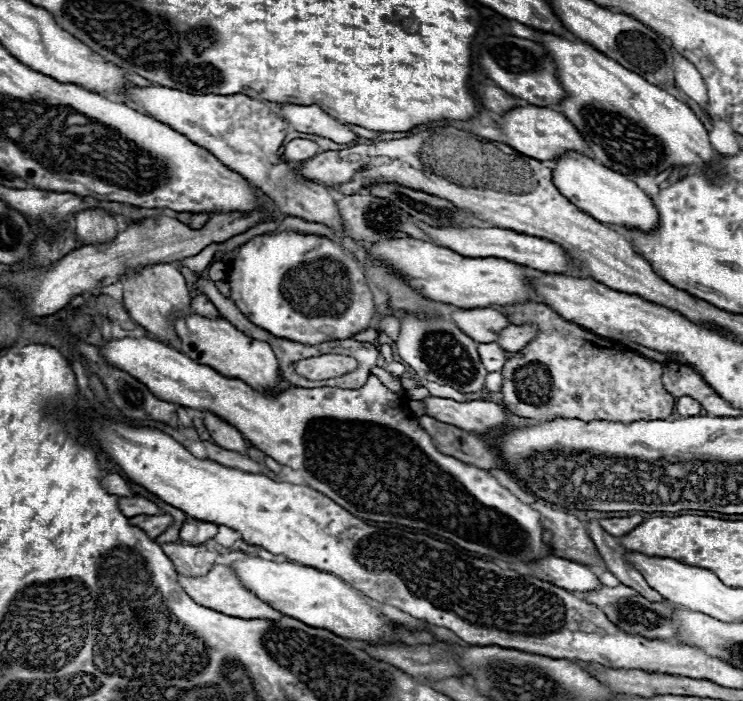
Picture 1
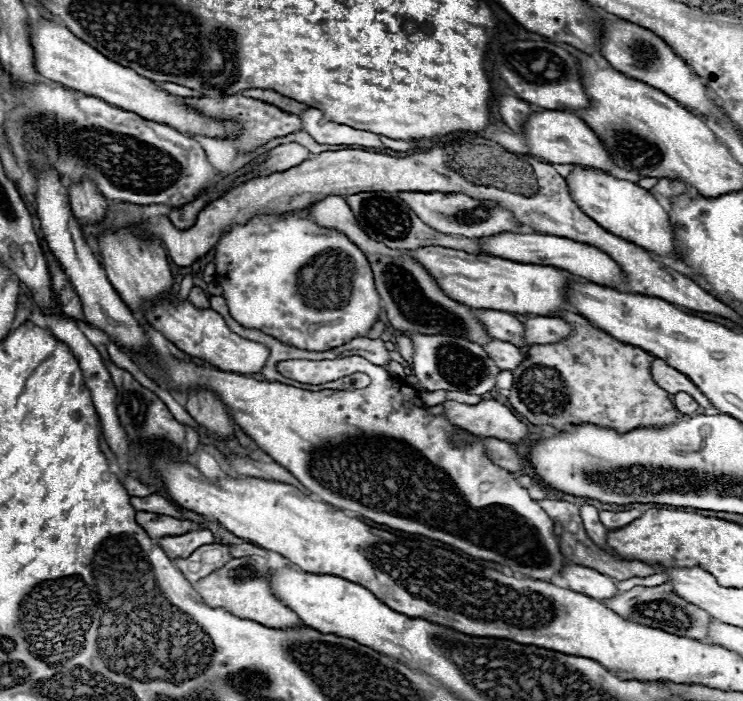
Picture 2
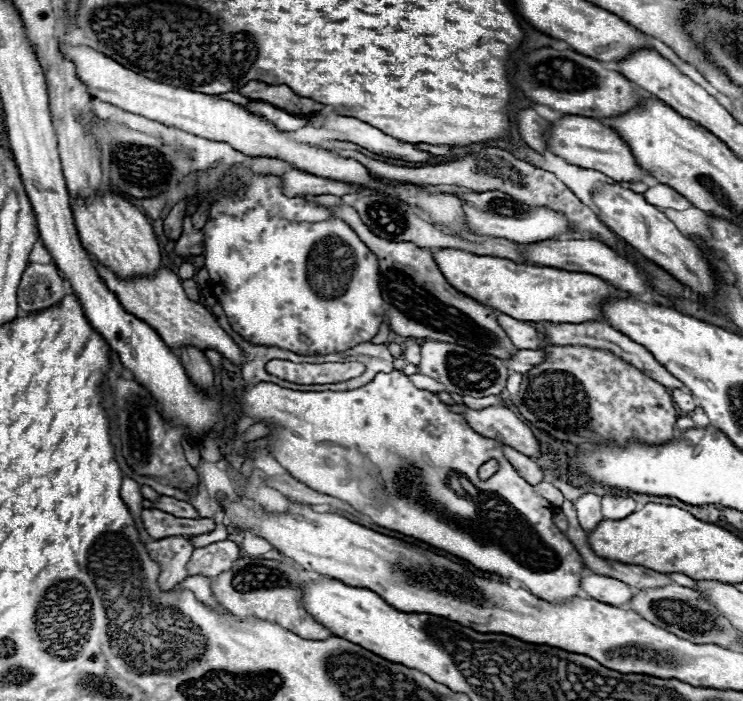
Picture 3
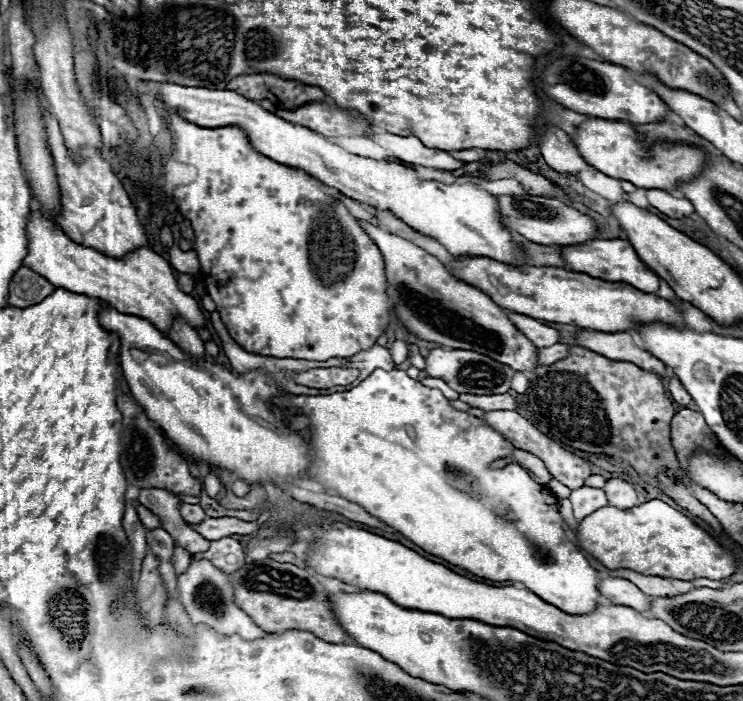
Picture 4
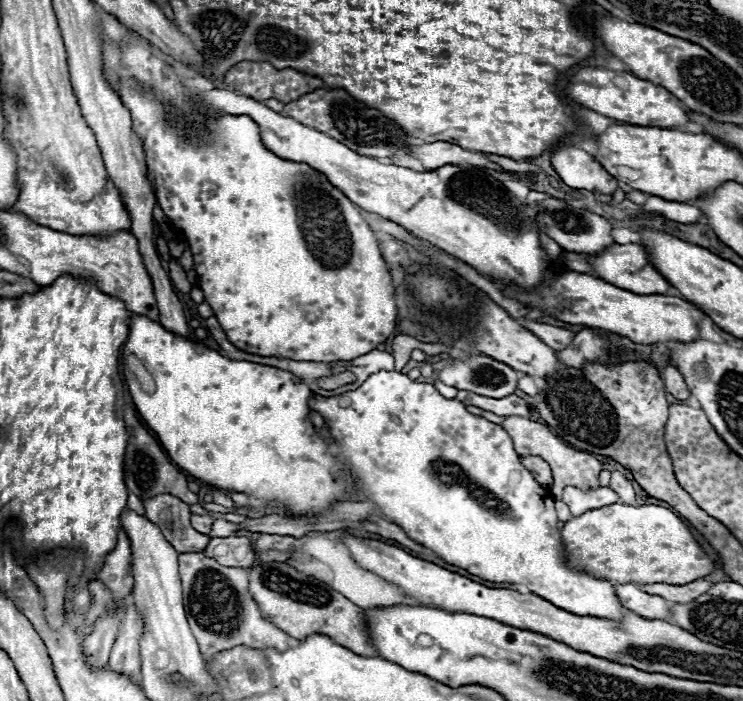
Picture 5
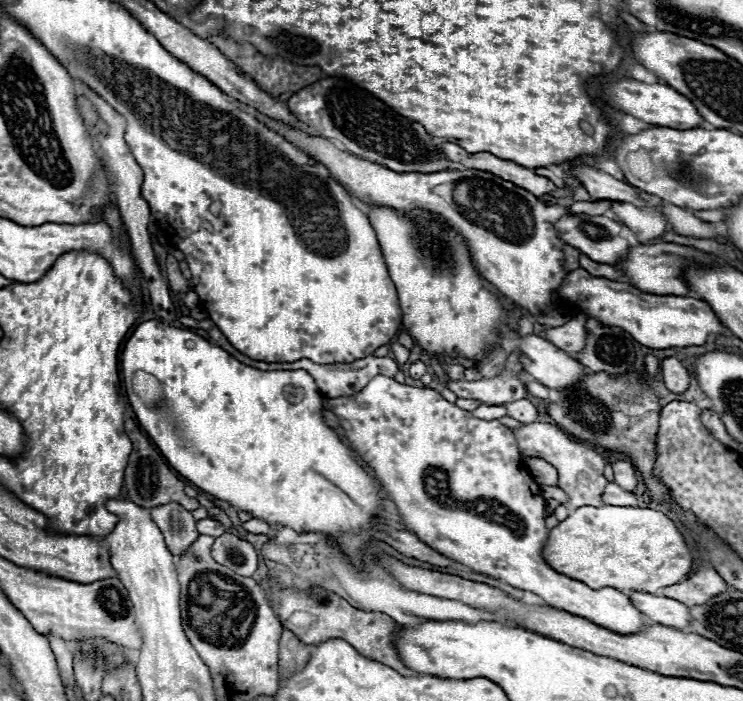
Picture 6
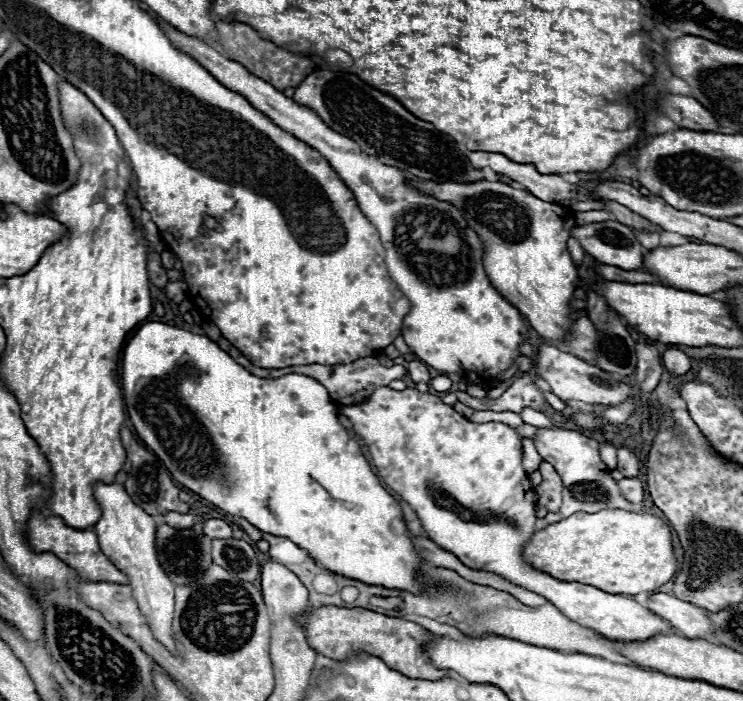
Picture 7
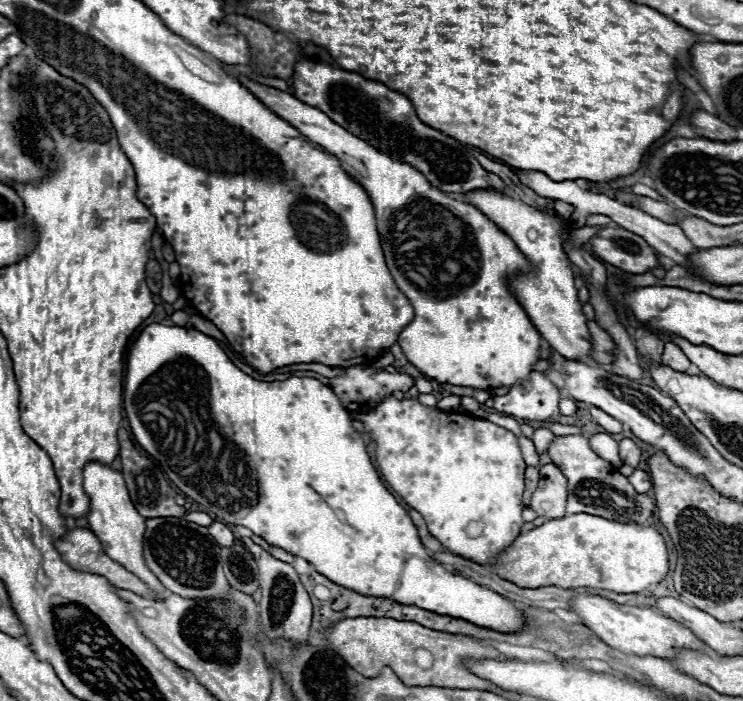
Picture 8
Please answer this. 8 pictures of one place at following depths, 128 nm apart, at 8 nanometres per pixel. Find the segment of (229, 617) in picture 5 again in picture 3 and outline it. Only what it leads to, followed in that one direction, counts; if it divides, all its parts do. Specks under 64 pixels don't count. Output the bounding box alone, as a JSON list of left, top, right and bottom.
[178,576,220,608]

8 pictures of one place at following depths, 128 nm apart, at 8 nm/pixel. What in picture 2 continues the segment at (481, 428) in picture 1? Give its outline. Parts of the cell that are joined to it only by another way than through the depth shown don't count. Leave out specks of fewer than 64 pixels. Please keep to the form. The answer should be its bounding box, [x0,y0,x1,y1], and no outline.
[442,400,528,444]

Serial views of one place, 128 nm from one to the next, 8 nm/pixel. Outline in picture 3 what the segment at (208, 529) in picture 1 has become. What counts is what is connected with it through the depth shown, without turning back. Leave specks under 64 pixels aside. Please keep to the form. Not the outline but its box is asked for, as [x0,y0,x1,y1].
[148,536,194,590]

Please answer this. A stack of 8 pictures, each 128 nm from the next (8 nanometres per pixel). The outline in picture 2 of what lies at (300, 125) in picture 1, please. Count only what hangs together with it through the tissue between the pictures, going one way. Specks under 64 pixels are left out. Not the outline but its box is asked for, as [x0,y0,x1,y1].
[298,108,386,150]

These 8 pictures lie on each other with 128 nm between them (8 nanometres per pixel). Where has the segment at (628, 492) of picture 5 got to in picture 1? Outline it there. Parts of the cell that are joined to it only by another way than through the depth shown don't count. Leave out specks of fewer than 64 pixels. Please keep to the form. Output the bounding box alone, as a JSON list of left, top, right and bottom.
[600,516,642,536]

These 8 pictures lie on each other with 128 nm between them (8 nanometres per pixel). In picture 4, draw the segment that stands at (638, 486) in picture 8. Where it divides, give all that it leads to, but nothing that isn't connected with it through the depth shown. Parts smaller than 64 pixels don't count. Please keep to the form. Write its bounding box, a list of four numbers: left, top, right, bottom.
[570,486,608,520]

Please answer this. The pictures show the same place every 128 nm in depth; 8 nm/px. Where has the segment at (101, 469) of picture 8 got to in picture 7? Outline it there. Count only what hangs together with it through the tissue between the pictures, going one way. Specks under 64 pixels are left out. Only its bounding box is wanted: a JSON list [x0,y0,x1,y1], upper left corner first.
[94,484,176,654]

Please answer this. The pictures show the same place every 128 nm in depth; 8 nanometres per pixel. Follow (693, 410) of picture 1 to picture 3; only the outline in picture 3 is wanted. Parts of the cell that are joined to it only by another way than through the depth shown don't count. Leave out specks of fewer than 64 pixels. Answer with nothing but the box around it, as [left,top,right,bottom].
[672,388,696,412]

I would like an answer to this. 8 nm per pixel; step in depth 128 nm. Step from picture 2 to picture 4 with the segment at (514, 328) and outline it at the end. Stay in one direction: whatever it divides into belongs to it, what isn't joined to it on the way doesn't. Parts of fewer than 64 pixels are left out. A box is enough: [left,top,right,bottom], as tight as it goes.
[508,312,558,348]

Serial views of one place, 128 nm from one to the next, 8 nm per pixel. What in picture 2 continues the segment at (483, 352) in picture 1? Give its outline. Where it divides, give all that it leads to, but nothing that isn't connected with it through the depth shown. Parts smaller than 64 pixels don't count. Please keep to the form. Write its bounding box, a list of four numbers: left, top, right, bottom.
[484,340,524,370]

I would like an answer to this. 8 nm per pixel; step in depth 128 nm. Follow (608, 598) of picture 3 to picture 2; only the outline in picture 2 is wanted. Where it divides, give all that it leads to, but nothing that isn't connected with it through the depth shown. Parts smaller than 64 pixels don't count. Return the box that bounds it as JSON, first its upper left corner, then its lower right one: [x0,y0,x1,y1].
[560,564,618,600]

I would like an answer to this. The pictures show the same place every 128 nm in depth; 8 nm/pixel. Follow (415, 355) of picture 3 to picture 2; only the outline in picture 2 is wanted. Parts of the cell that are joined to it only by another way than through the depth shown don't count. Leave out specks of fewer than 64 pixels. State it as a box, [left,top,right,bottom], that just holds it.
[396,334,412,360]

